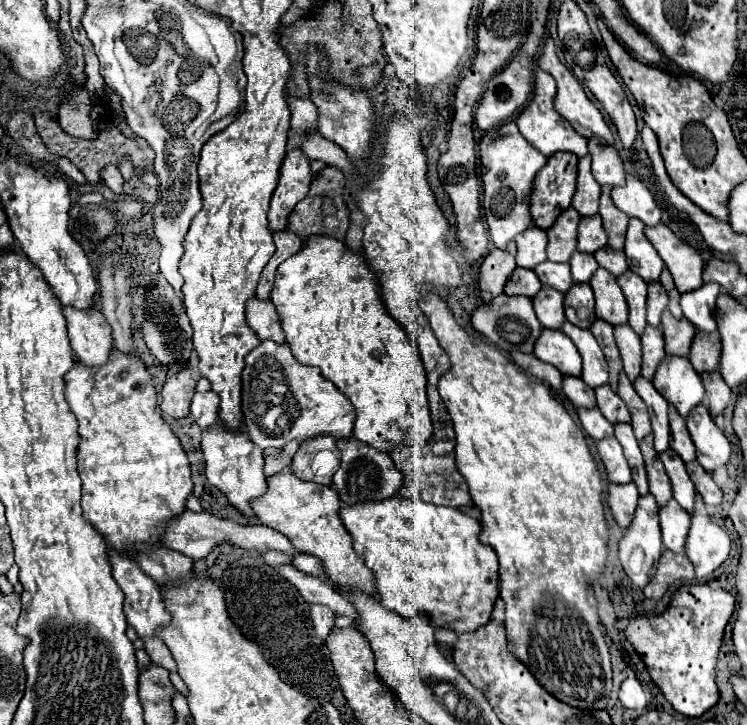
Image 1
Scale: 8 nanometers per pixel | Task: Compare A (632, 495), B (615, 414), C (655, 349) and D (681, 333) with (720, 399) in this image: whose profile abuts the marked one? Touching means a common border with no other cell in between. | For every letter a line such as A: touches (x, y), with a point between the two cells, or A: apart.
A: apart
B: apart
C: apart
D: apart

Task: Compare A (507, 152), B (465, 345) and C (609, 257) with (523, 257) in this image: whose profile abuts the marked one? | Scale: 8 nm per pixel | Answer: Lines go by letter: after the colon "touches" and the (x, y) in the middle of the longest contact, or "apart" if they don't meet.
A: touches (523, 231)
B: apart
C: apart

